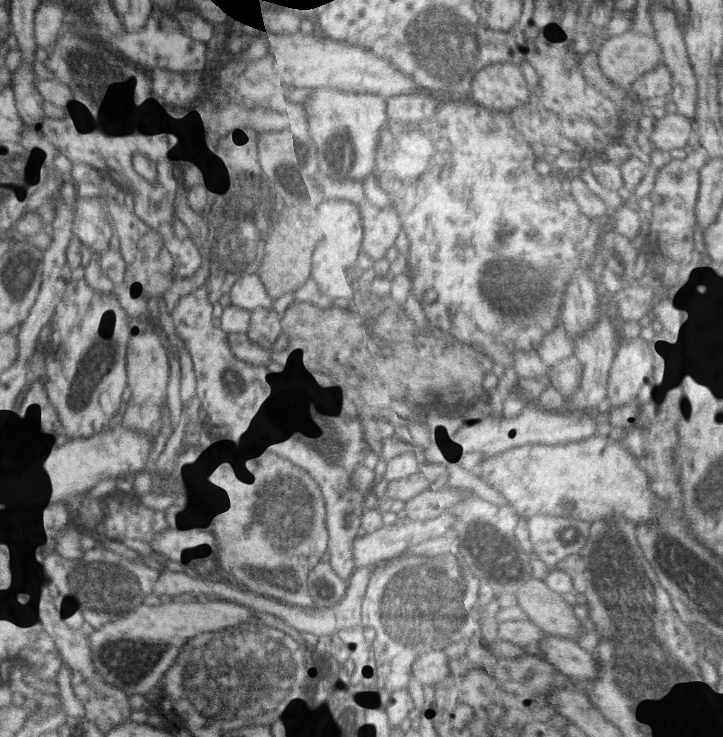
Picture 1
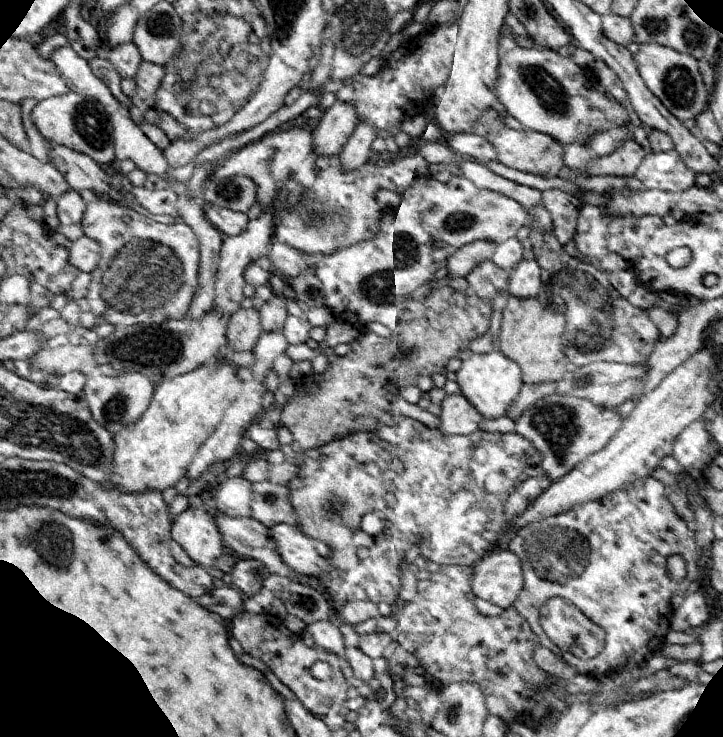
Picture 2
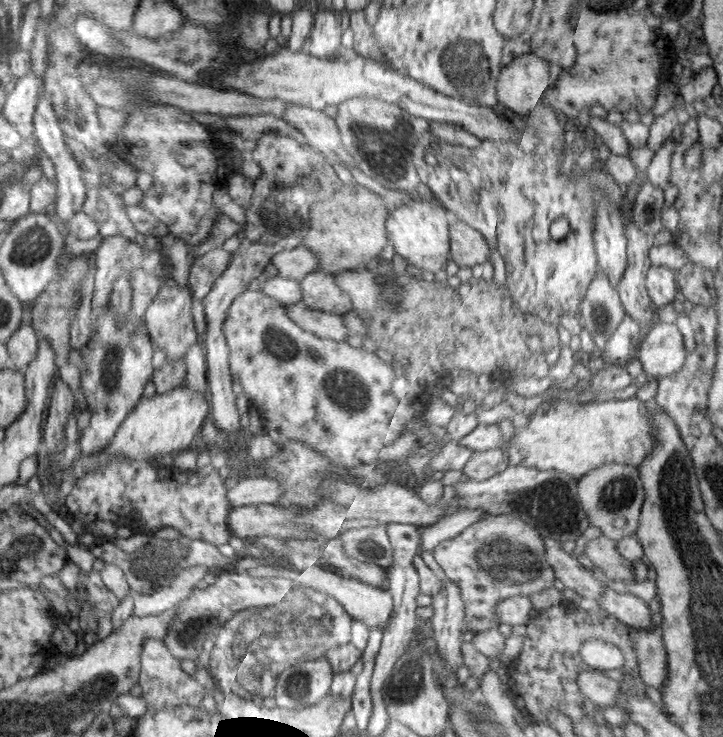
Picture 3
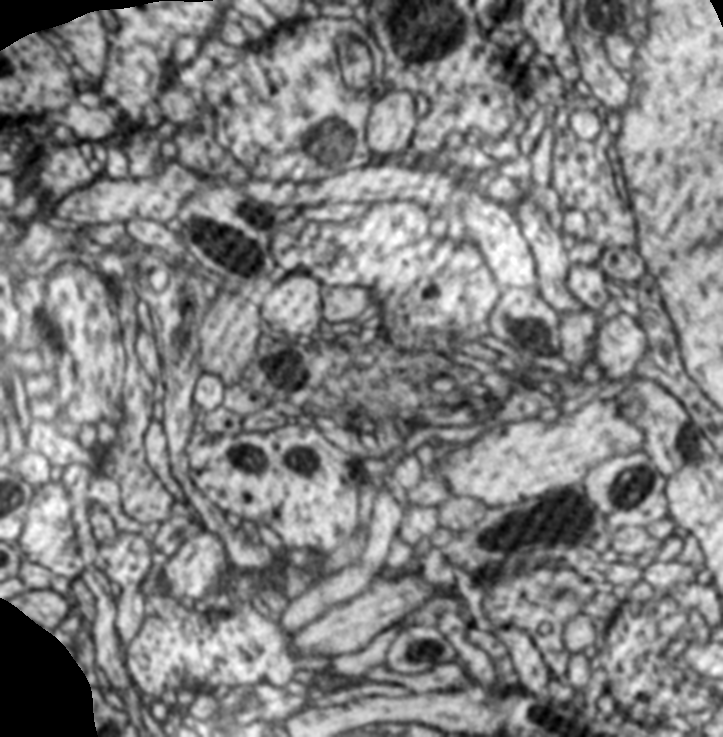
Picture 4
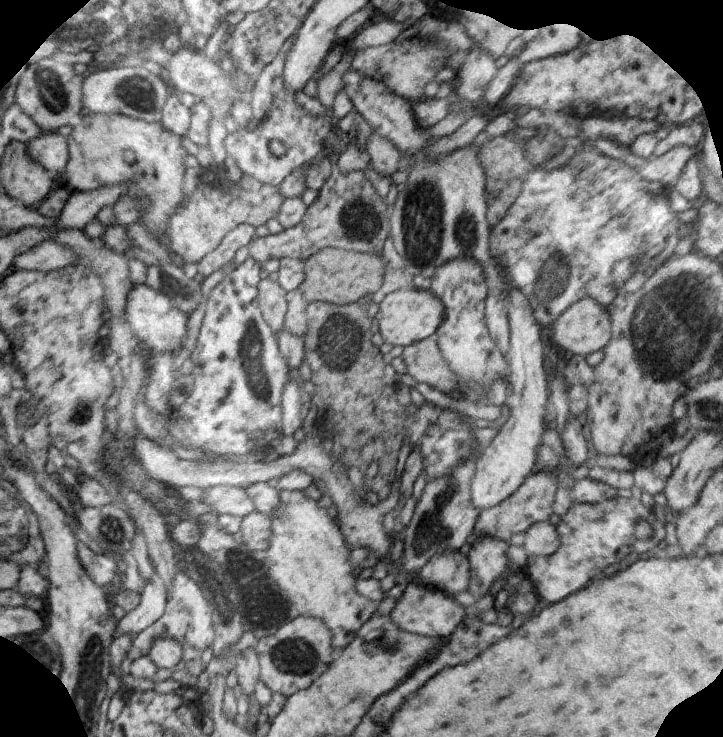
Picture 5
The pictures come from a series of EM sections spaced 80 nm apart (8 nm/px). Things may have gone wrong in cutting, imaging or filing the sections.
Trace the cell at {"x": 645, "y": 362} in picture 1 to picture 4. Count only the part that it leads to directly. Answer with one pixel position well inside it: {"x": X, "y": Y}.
{"x": 621, "y": 343}

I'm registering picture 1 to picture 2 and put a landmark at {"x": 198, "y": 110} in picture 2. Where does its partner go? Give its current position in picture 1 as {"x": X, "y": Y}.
{"x": 282, "y": 664}

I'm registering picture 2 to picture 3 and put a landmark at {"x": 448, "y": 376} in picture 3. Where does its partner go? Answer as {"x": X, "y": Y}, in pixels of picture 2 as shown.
{"x": 355, "y": 343}

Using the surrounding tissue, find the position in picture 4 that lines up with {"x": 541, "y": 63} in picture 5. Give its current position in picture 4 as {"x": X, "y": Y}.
{"x": 109, "y": 78}

